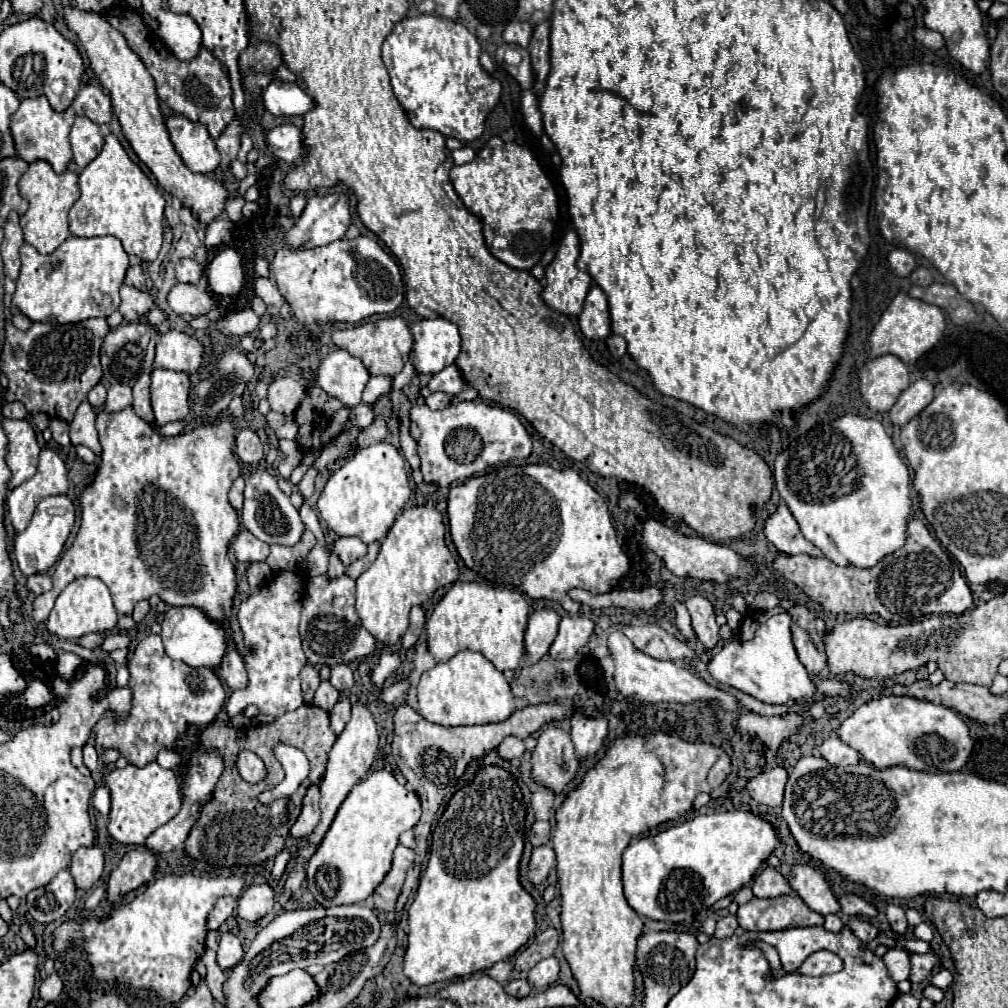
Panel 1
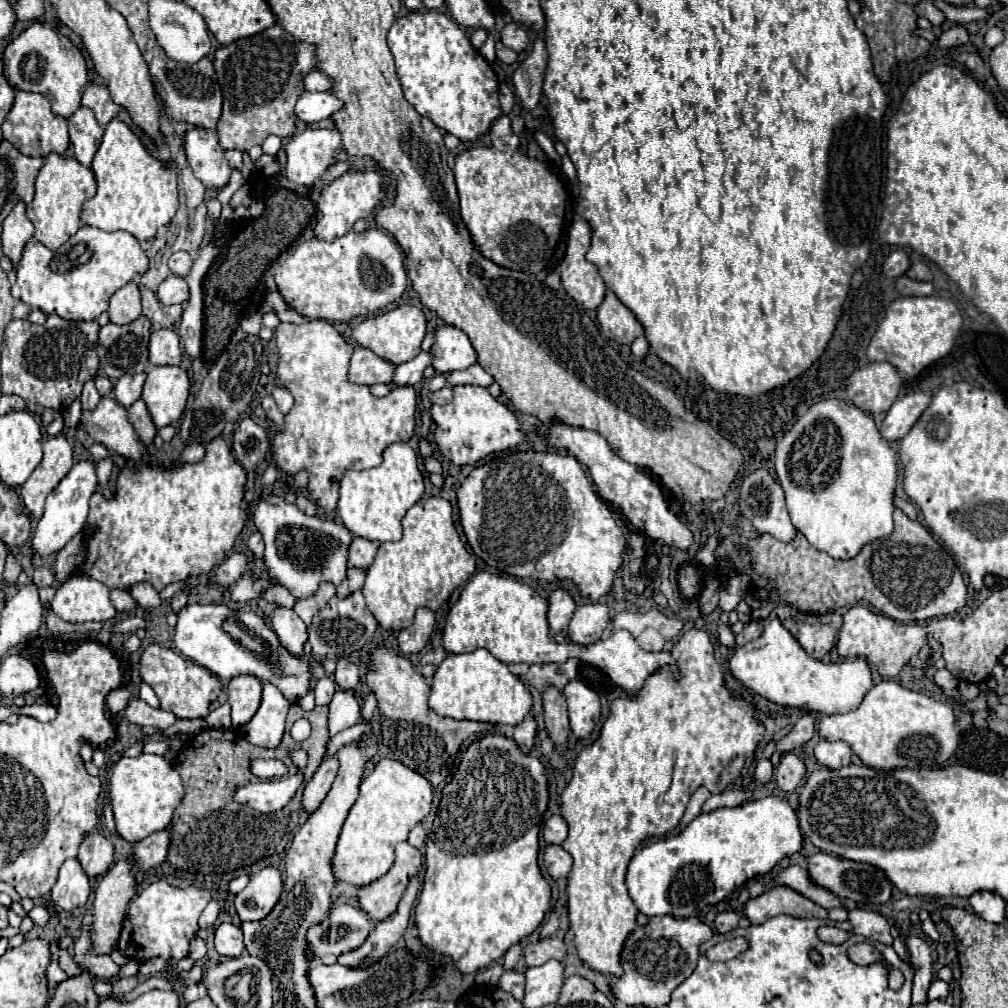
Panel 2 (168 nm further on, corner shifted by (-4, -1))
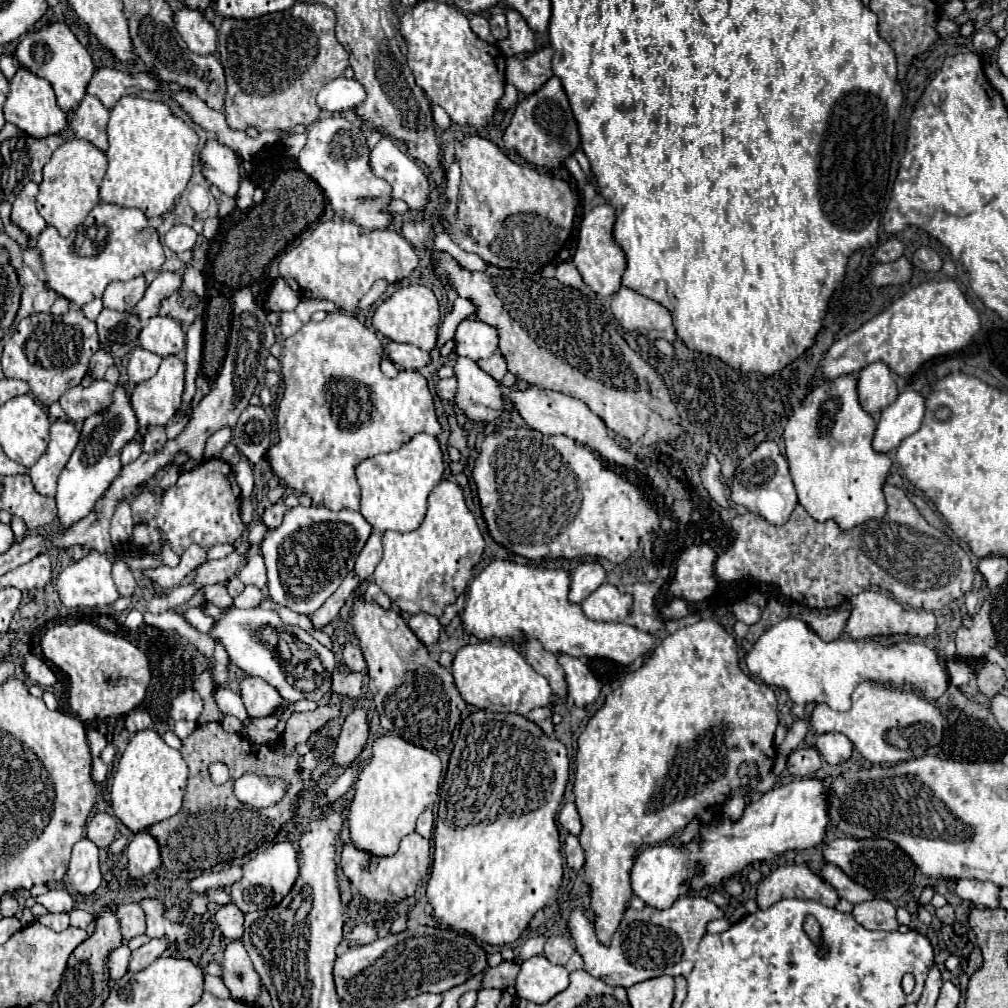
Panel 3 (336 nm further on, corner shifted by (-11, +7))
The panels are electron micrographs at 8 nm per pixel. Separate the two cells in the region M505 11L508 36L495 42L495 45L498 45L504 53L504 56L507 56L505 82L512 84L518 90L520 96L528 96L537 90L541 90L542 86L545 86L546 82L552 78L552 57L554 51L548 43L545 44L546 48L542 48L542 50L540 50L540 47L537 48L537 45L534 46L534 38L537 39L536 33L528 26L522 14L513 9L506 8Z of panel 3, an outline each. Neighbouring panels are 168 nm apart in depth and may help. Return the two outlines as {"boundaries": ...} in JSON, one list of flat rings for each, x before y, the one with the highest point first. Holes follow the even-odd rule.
{"boundaries":[[[507,8,505,11,508,36,503,40,496,41,495,45,498,45,504,56,507,57,522,57,533,53,537,48,537,45,534,46,534,38,537,39,536,33,531,30,520,12]],[[551,45,536,48,533,53,525,56,507,57,505,62,505,82,512,84,520,96,528,96,541,90,553,76]]]}

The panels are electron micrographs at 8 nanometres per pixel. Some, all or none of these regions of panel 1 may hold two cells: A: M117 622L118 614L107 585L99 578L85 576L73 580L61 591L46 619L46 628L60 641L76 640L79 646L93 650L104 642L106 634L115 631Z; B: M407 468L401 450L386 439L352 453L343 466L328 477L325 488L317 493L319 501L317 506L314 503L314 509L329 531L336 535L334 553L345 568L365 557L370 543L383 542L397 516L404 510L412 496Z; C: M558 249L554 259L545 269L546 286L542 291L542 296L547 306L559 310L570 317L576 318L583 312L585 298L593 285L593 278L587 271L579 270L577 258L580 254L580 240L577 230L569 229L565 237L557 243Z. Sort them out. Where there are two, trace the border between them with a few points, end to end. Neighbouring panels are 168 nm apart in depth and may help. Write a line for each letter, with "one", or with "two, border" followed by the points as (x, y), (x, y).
A: two, border (105, 634), (100, 631), (87, 632), (76, 640)
B: two, border (337, 537), (357, 536), (367, 546)
C: one

